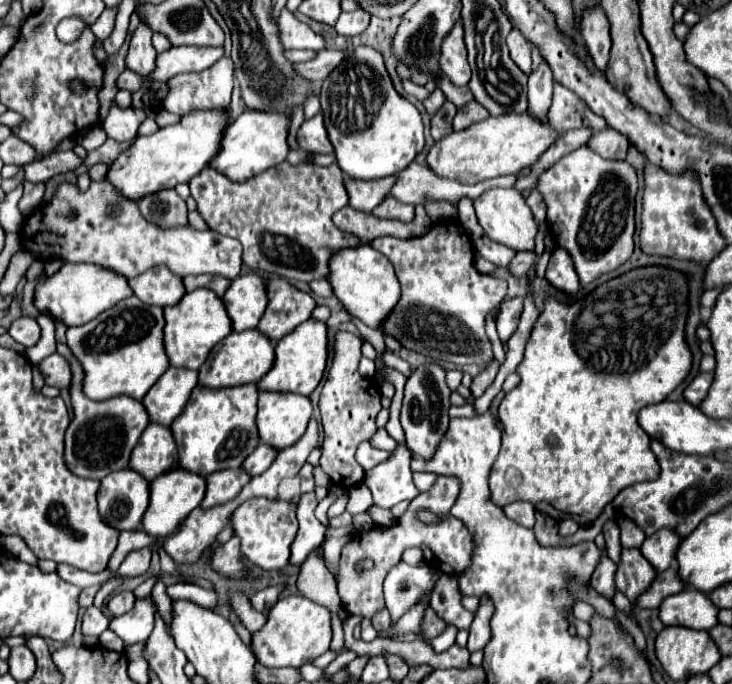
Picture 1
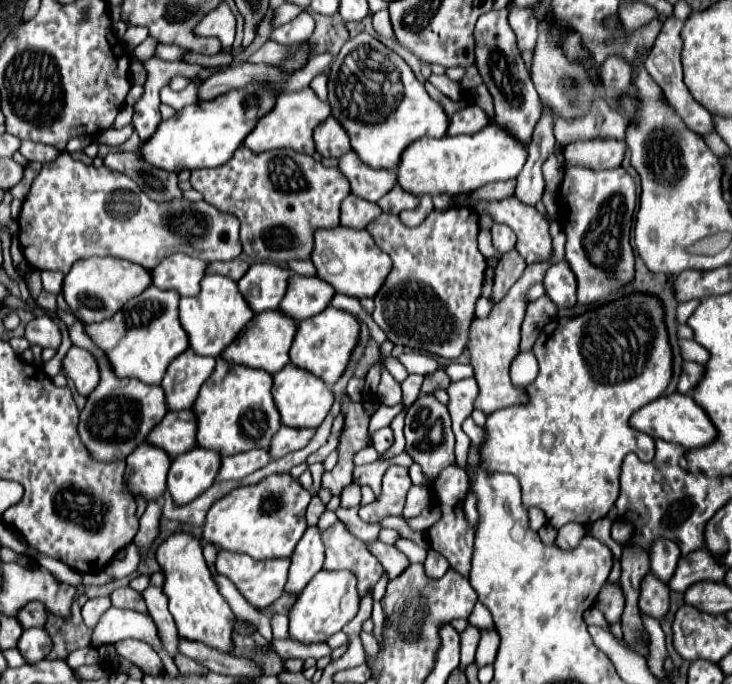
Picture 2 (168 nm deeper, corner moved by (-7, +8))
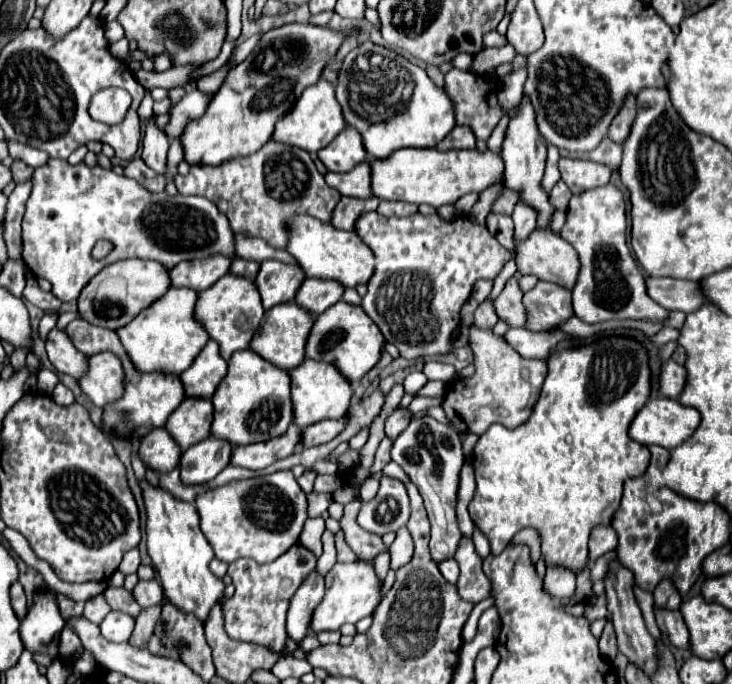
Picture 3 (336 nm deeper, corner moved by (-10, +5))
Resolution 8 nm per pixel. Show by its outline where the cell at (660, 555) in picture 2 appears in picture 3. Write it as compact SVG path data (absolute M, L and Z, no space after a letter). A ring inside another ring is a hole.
M670 578L662 580L656 590L654 590L654 602L656 606L662 606L662 608L678 608L680 606L680 594L678 590L674 590L674 582L670 582Z

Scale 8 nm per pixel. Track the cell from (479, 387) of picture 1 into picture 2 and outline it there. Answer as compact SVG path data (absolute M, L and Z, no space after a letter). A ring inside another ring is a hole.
M557 221L551 223L551 237L553 237L553 247L555 247L555 259L549 265L537 263L525 267L523 275L517 279L517 283L509 289L509 293L491 309L491 313L485 319L473 319L471 329L469 329L469 341L467 349L471 353L471 367L473 367L473 377L479 385L479 395L475 399L475 409L483 411L485 415L491 415L497 409L513 407L513 405L525 405L529 401L527 391L519 389L511 383L509 379L509 365L513 359L519 355L519 331L521 331L521 321L525 317L525 293L533 283L541 283L545 269L551 267L555 261L563 259L563 247L565 247L565 235L563 229Z

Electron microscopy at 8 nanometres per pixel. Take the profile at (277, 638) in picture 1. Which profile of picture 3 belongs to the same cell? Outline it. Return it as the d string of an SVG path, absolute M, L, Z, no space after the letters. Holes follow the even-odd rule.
M354 562L354 564L334 564L326 574L326 594L322 602L314 608L310 630L314 634L324 630L340 630L342 624L356 624L360 618L370 616L380 604L380 586L382 582L376 578L372 562Z

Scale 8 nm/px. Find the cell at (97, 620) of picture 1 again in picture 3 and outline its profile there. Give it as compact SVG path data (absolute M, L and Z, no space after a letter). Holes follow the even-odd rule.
M98 594L96 598L88 600L84 606L84 616L92 622L92 624L100 624L104 620L104 616L110 612L108 602L102 598L102 594Z

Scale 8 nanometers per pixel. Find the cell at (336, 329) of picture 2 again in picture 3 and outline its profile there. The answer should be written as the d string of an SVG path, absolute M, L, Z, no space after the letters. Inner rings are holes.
M338 302L314 318L314 326L306 340L306 358L334 364L348 382L358 382L378 360L384 348L384 336L372 318L358 306Z

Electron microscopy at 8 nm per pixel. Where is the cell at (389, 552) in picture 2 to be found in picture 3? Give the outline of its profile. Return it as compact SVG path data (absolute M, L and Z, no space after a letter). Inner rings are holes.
M354 500L350 504L344 506L344 518L340 520L340 526L346 534L346 542L348 546L364 560L374 560L378 554L386 552L388 548L382 544L382 538L372 534L372 532L366 532L364 528L358 526L356 522L356 514L360 510L360 500Z

